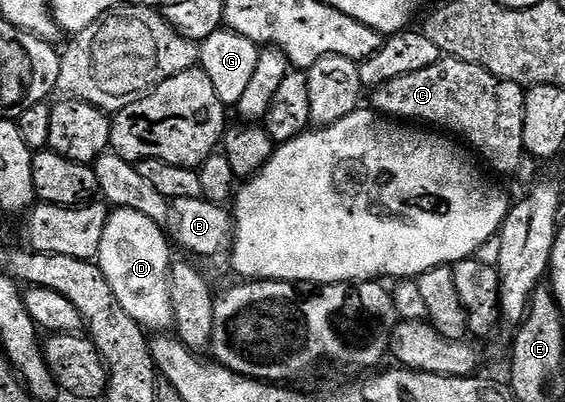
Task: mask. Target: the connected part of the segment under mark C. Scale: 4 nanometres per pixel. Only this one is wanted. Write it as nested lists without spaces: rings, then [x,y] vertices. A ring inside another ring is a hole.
[[[442,56],[431,68],[372,87],[371,106],[384,117],[448,132],[468,143],[478,155],[481,153],[489,161],[490,171],[516,175],[526,157],[523,144],[525,91],[526,87],[497,78],[475,64]]]

